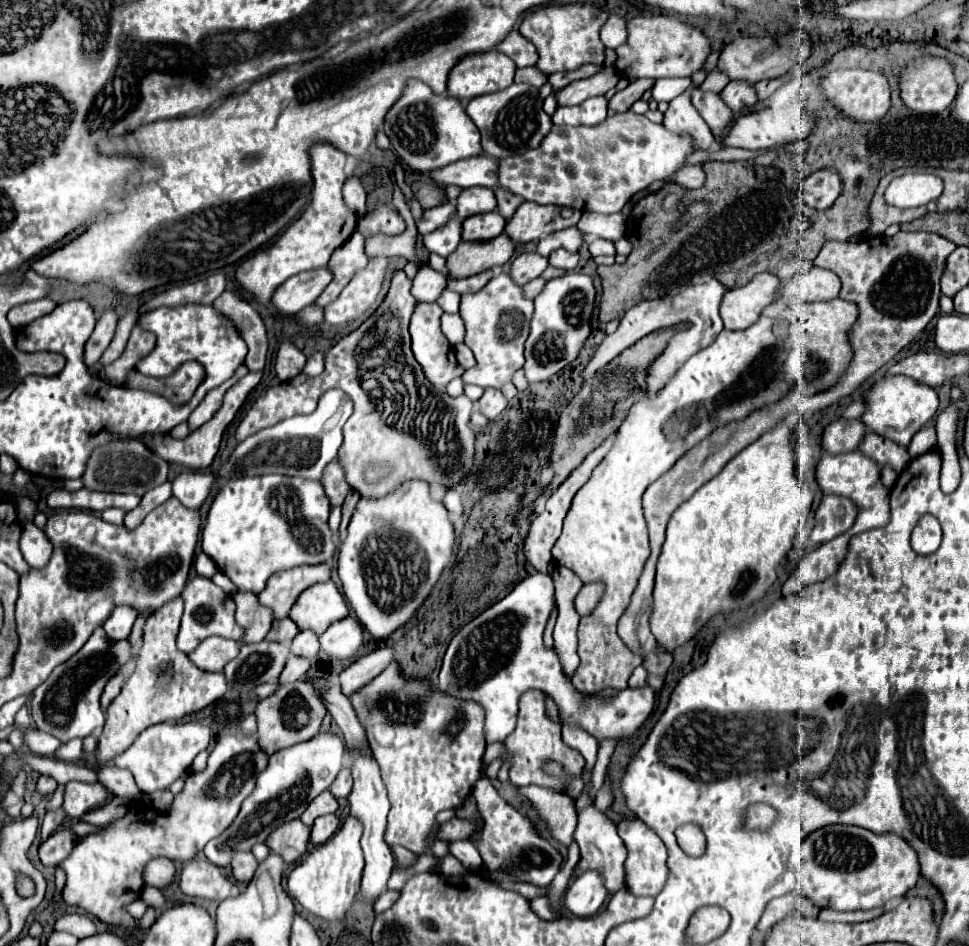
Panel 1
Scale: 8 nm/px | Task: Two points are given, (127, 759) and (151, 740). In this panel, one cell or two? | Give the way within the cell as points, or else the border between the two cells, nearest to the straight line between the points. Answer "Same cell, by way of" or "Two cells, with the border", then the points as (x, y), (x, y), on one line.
Same cell, by way of (138, 747)

